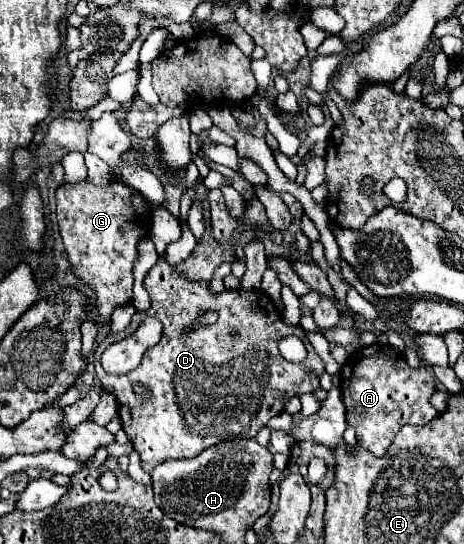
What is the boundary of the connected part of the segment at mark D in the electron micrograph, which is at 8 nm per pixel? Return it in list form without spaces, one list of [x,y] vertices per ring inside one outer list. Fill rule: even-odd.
[[[163,206],[155,208],[151,218],[151,240],[155,242],[159,260],[145,276],[151,308],[147,312],[135,312],[131,324],[123,332],[107,336],[93,354],[97,378],[101,386],[117,398],[123,430],[139,452],[141,466],[147,474],[151,474],[161,462],[193,458],[205,448],[227,440],[255,438],[273,416],[283,412],[289,398],[315,392],[319,388],[319,378],[325,372],[321,358],[307,338],[303,338],[307,358],[301,364],[287,362],[279,354],[279,340],[287,334],[295,334],[295,328],[283,322],[281,312],[267,294],[245,288],[225,288],[215,294],[207,282],[189,280],[171,266],[165,260],[165,250],[169,242],[179,238],[179,218]],[[201,306],[213,308],[219,314],[219,320],[203,330],[193,330],[191,326],[201,314]],[[147,316],[153,316],[163,324],[159,344],[143,354],[141,364],[133,372],[123,376],[107,374],[101,366],[103,350],[113,342],[133,336]],[[137,382],[151,388],[151,402],[135,400],[133,384]]]

